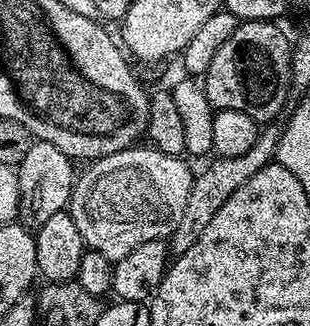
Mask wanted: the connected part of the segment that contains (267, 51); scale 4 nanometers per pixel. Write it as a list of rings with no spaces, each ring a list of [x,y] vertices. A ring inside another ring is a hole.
[[[267,19],[241,22],[230,37],[214,53],[210,69],[202,77],[204,92],[216,111],[238,109],[257,121],[275,120],[275,115],[289,102],[291,85],[291,53],[293,44],[284,31]]]

